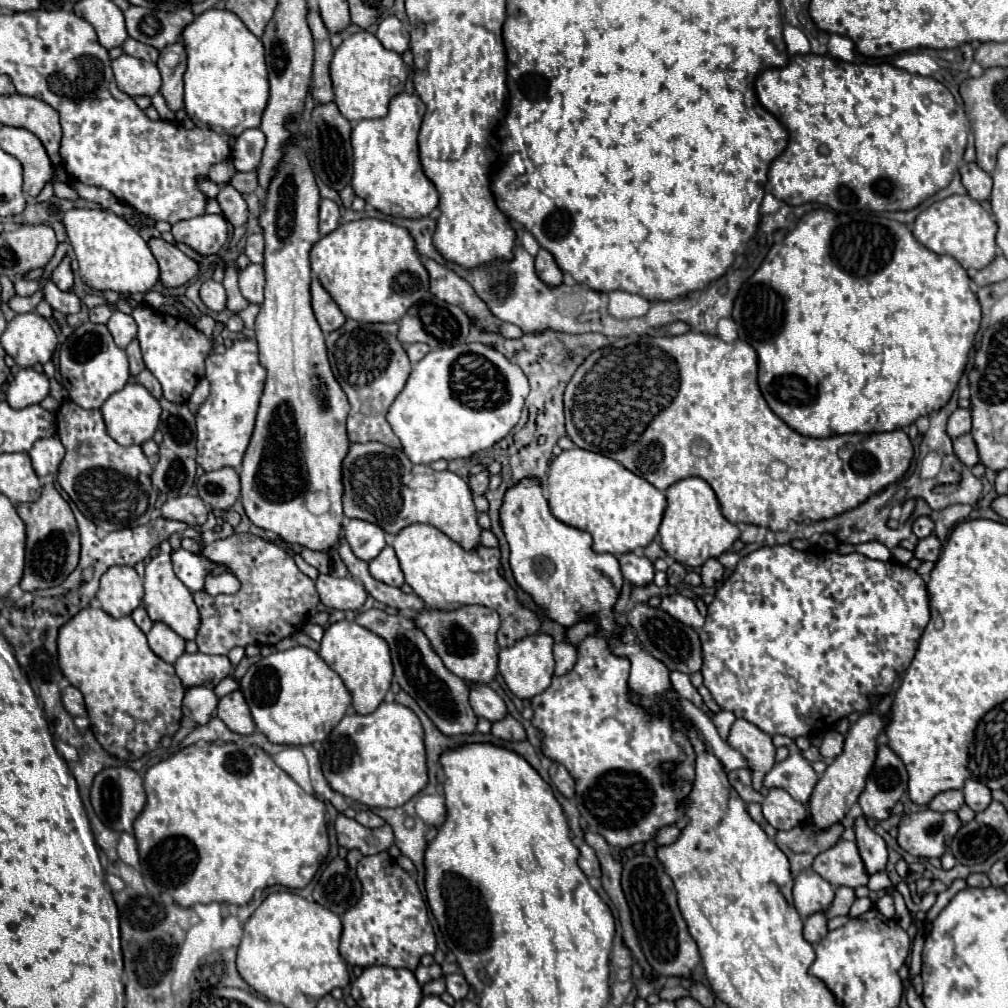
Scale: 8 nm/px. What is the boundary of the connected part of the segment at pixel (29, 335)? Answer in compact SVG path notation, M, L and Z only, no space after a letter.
M31 311L19 313L7 323L1 343L19 367L31 367L51 359L57 347L57 335L45 317Z

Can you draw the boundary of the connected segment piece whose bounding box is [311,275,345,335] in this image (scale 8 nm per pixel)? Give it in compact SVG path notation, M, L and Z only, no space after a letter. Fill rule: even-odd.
M313 275L311 281L311 297L313 297L313 311L317 317L317 323L325 335L339 329L345 323L345 315L341 313L339 305L333 301L333 297L323 289L319 279Z

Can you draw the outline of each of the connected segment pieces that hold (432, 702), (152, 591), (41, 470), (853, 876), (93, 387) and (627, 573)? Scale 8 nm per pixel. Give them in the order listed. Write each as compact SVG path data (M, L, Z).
M369 609L355 615L355 623L367 627L369 631L383 637L391 649L391 659L395 667L395 679L405 693L409 693L419 707L427 713L427 717L435 723L435 727L451 737L451 735L471 735L477 729L477 715L469 705L469 687L455 677L443 661L433 653L427 637L413 625L413 621L405 615L387 615L381 609Z
M163 543L161 545L161 553L157 557L153 557L151 563L145 567L143 607L147 609L147 613L149 613L149 617L153 621L167 623L183 639L193 639L197 635L199 611L197 611L195 601L193 601L193 593L173 573L173 565L171 565L171 545L169 543Z
M45 437L45 439L35 441L29 455L33 459L35 473L39 477L45 477L49 473L57 473L65 455L65 447L57 437Z
M839 839L833 847L819 853L811 867L833 887L841 887L841 885L859 887L859 885L867 885L869 881L857 845L845 839Z
M91 321L79 325L67 341L61 345L59 355L61 385L67 389L69 399L83 409L99 409L111 393L117 393L129 381L129 363L125 349L117 347L107 325L95 325Z
M623 553L619 557L619 563L621 563L623 579L629 581L631 585L647 587L649 583L653 583L655 567L653 567L653 563L647 557L635 555L635 553Z

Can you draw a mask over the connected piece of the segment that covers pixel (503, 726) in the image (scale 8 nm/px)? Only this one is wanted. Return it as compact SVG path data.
M507 715L503 721L497 721L493 723L493 729L491 733L497 737L497 739L503 739L503 741L525 741L527 739L527 733L523 729L523 725L519 721L515 721L511 715Z

